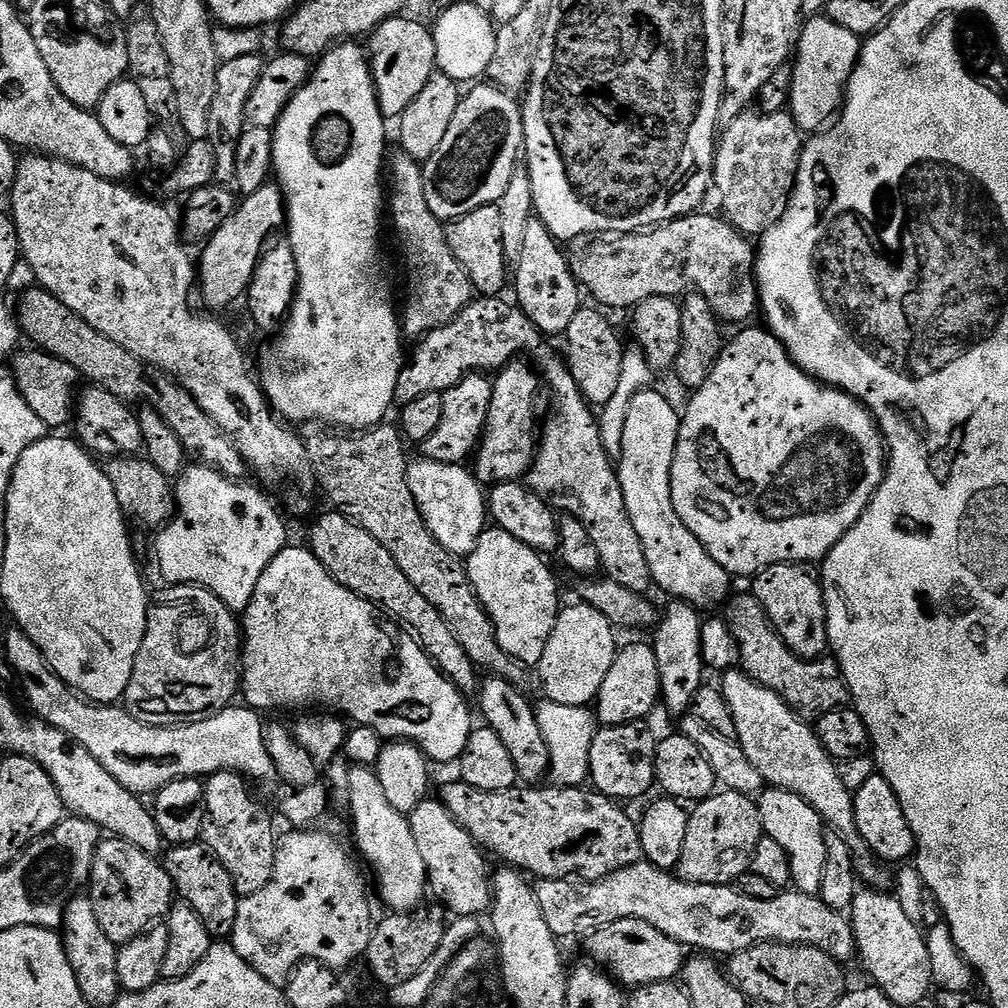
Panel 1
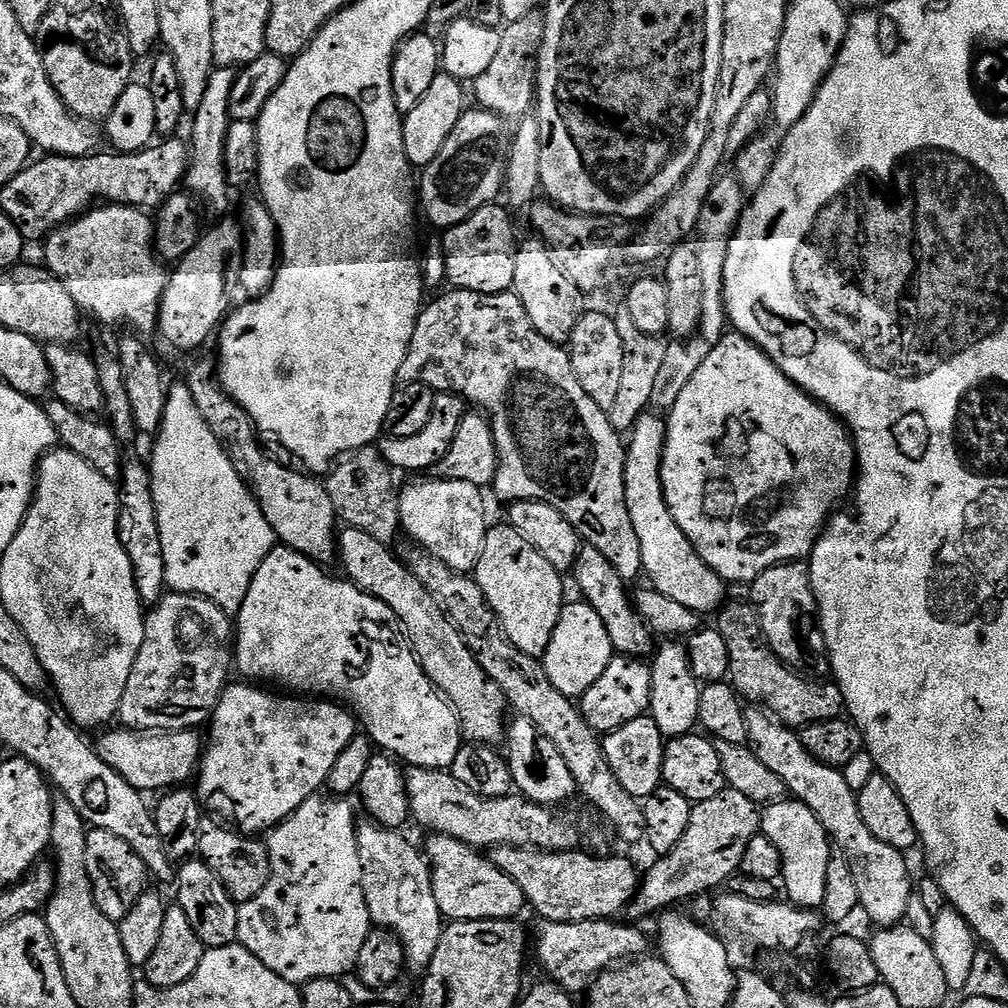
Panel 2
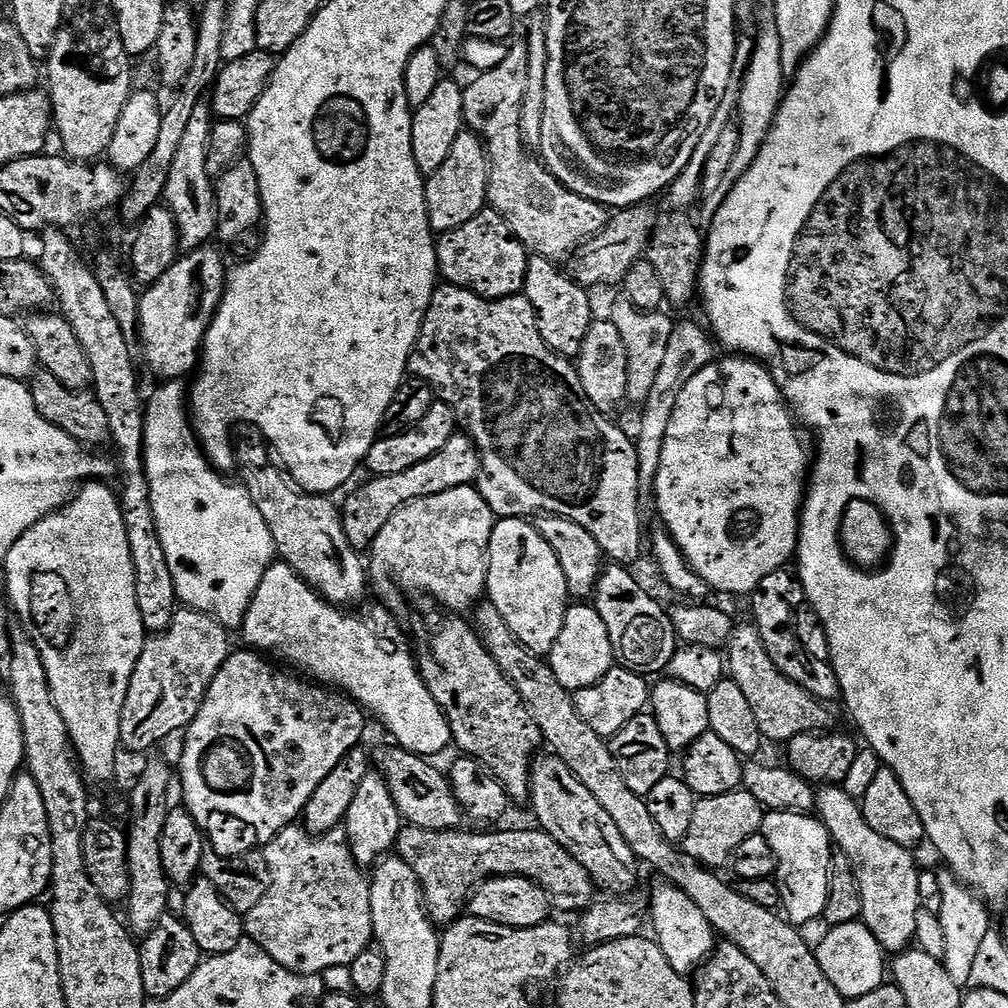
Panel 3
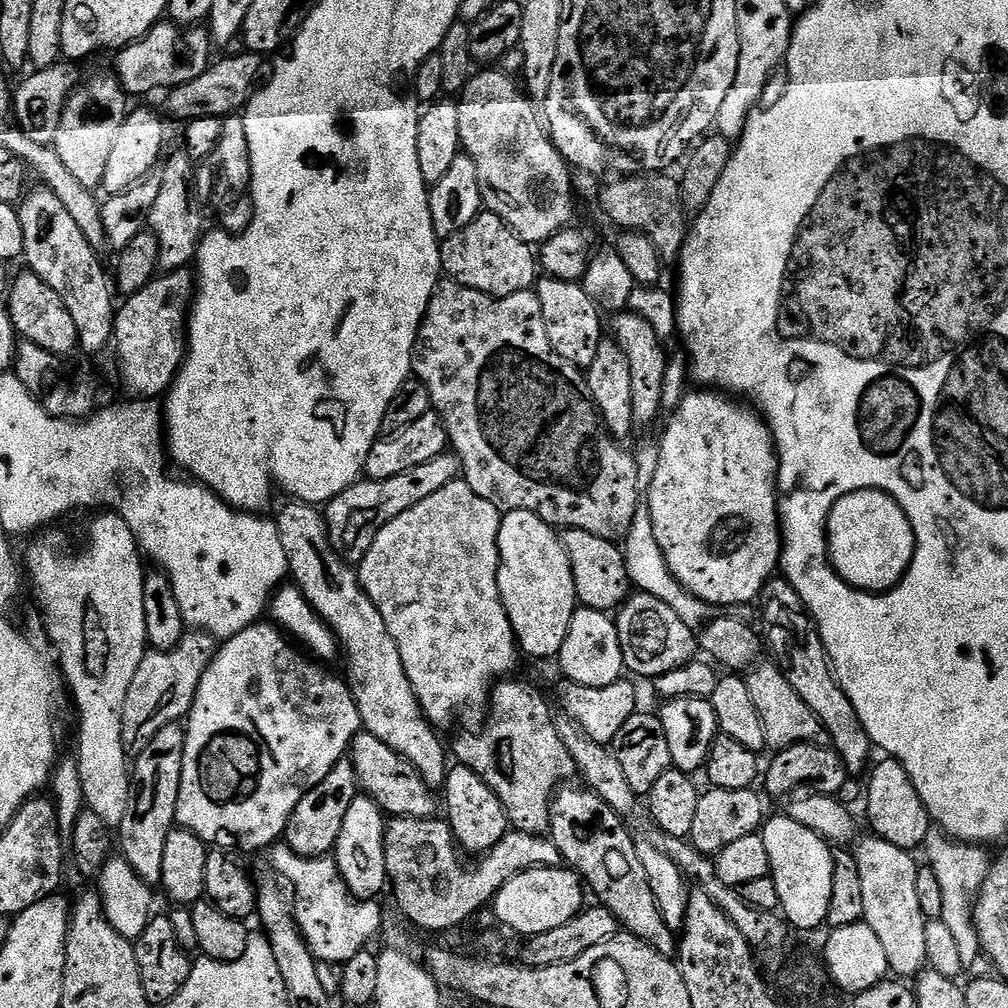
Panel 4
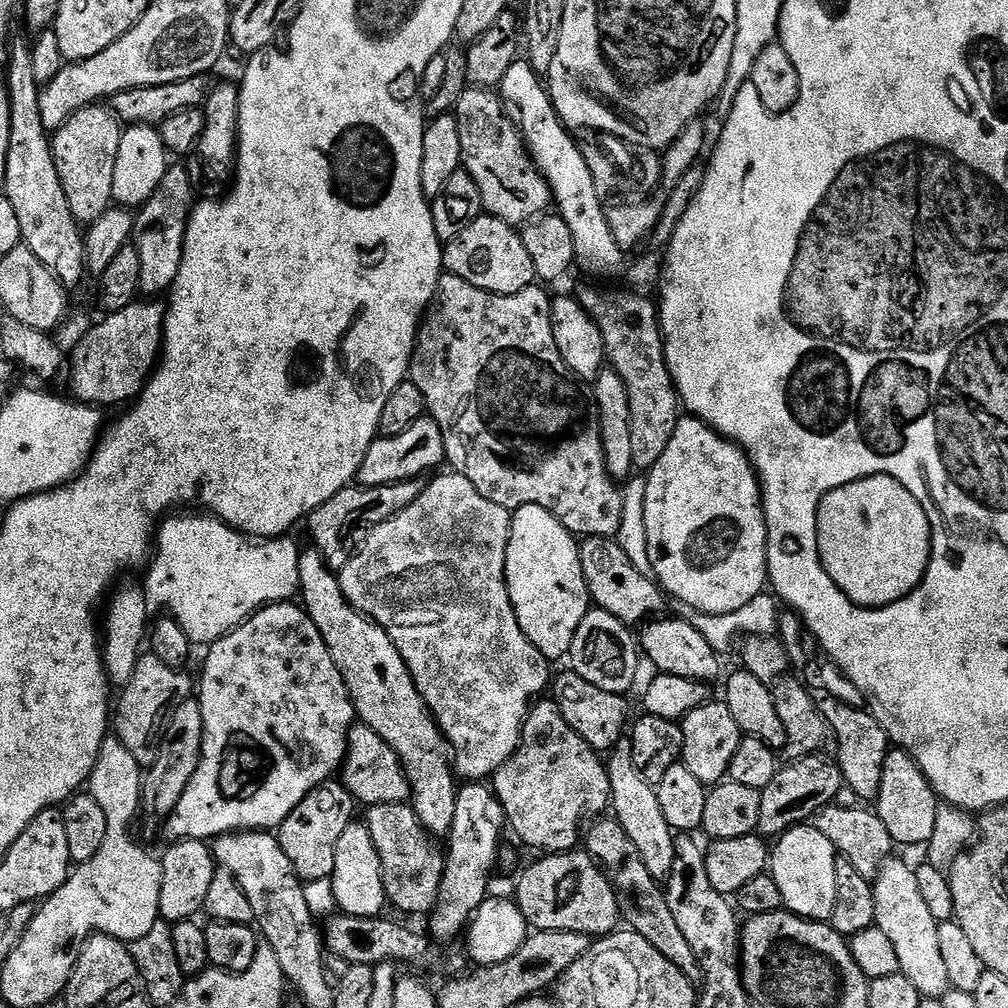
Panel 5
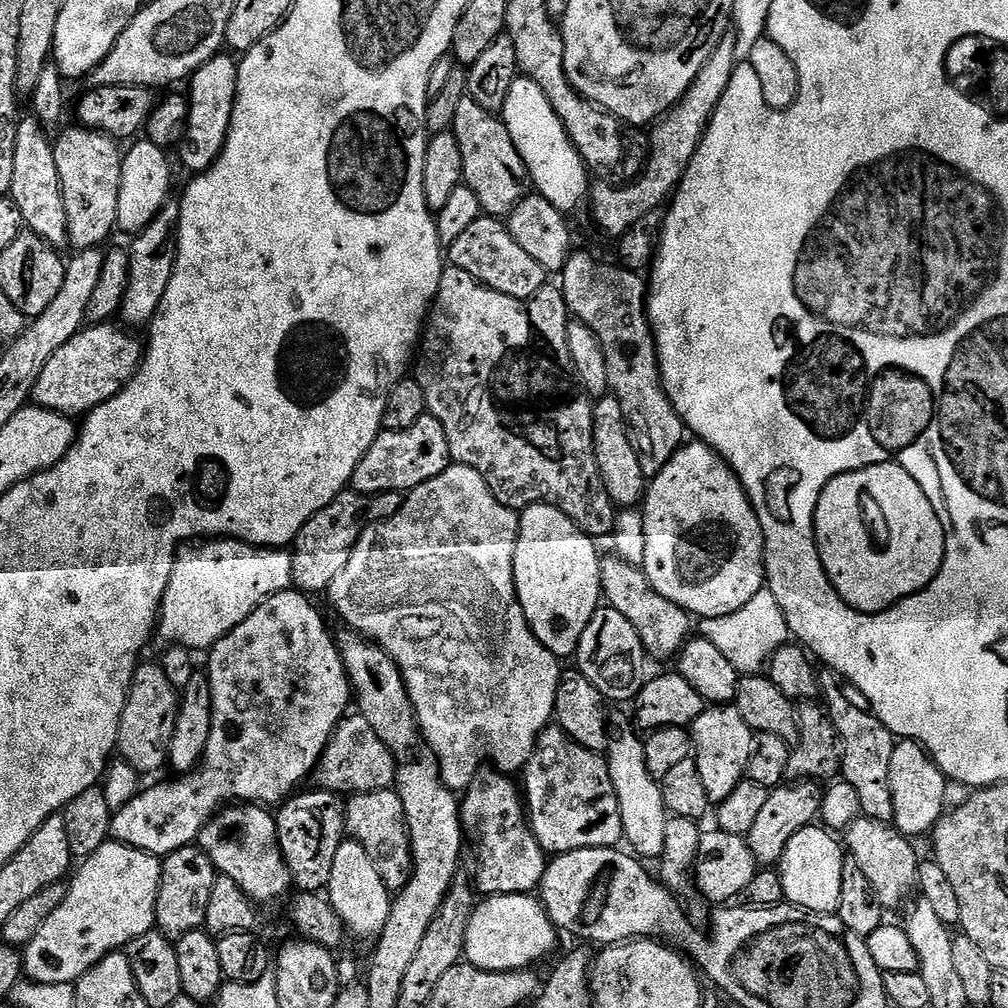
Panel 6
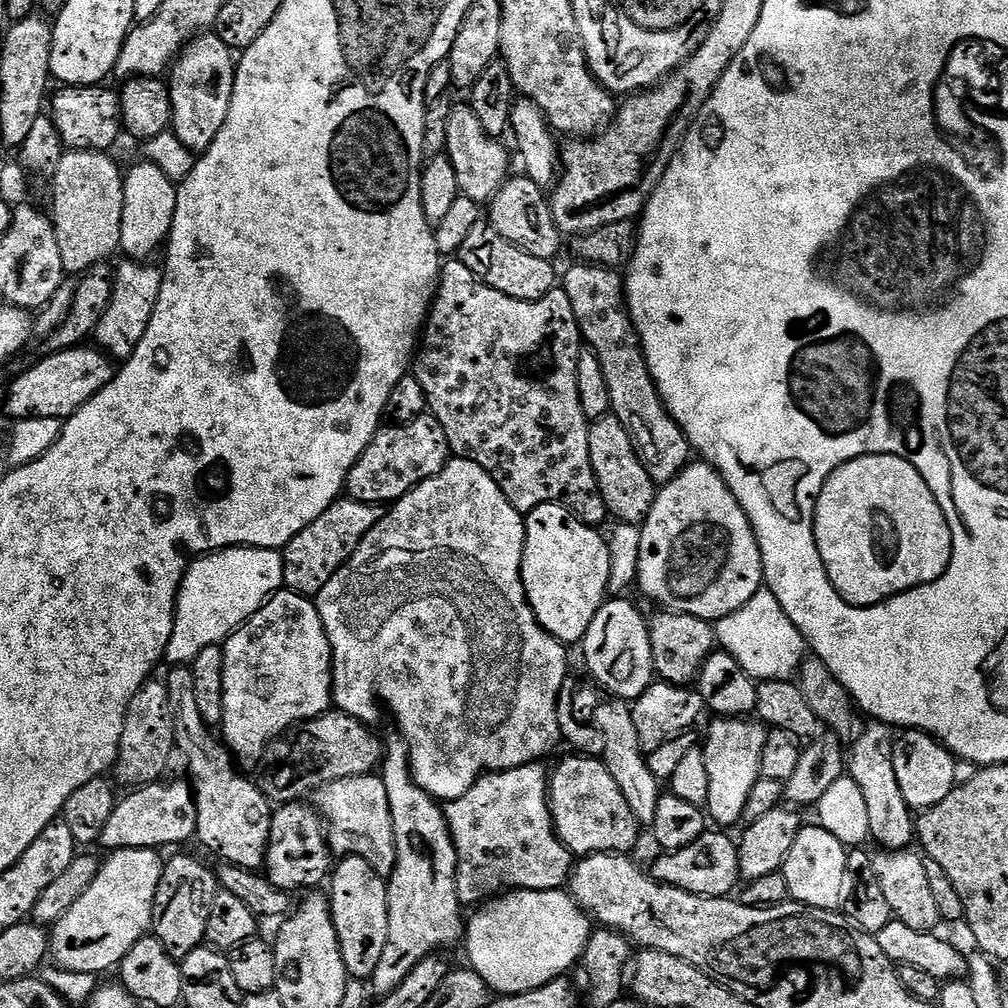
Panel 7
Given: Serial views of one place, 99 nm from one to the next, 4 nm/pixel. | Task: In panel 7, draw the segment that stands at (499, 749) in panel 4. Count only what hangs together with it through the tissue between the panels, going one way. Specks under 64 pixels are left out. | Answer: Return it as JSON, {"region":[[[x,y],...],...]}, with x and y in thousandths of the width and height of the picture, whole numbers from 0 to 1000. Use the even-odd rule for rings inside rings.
{"region":[[[578,748],[563,749],[567,750],[547,763],[544,775],[544,799],[552,830],[575,851],[588,849],[590,845],[626,846],[637,819],[629,812],[621,792],[617,792],[609,768],[605,768],[598,753]]]}

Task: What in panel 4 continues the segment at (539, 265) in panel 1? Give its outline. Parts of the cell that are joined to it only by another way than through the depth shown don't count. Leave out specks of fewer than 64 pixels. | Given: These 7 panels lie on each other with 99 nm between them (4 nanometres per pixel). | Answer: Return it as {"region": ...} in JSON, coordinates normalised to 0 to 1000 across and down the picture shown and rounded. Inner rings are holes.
{"region":[[[541,273],[533,277],[530,283],[530,289],[534,300],[538,300],[538,319],[542,319],[542,335],[546,335],[546,343],[554,355],[562,355],[569,364],[581,367],[589,360],[589,354],[593,351],[593,343],[601,335],[601,321],[597,316],[595,305],[581,292],[578,281],[572,279],[555,278],[552,275]]]}

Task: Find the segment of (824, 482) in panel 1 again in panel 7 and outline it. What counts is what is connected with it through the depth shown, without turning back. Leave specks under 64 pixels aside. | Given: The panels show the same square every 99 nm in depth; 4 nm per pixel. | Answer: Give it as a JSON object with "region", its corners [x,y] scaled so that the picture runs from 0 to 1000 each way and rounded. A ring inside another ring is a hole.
{"region":[[[697,458],[683,463],[651,489],[651,497],[635,525],[637,550],[633,557],[633,583],[647,595],[655,595],[654,602],[680,607],[703,617],[728,609],[758,579],[756,550],[748,526],[728,490],[720,482],[709,463]]]}

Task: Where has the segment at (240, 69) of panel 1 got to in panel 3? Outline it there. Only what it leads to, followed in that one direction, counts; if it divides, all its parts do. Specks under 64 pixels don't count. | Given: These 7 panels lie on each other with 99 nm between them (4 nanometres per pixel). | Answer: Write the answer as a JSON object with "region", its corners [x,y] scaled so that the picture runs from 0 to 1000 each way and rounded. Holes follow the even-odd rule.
{"region":[[[200,101],[192,105],[192,113],[179,138],[178,148],[173,152],[173,162],[169,164],[169,177],[165,177],[165,188],[161,198],[175,217],[180,251],[191,250],[209,243],[215,233],[214,188],[211,176],[207,175],[204,169],[211,122],[212,116],[205,102]]]}

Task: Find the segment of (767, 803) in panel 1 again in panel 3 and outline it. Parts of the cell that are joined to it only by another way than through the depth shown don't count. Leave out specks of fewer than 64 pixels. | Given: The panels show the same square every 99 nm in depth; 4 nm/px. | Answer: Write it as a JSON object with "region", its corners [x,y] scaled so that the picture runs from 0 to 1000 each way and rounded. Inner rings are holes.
{"region":[[[762,806],[756,828],[764,835],[764,843],[768,843],[768,872],[774,881],[774,895],[781,912],[791,919],[799,919],[805,913],[813,914],[821,890],[821,864],[827,844],[825,828],[813,813],[791,806]]]}

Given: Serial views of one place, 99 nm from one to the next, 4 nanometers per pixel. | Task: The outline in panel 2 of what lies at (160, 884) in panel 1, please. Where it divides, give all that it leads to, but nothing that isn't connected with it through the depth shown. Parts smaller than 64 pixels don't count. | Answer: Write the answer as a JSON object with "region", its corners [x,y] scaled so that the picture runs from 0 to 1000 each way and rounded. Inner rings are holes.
{"region":[[[88,820],[85,831],[85,867],[91,876],[93,895],[97,895],[97,903],[101,903],[105,911],[116,915],[125,911],[129,903],[133,903],[133,899],[148,880],[147,875],[149,876],[146,859],[128,836],[108,823],[93,820]]]}

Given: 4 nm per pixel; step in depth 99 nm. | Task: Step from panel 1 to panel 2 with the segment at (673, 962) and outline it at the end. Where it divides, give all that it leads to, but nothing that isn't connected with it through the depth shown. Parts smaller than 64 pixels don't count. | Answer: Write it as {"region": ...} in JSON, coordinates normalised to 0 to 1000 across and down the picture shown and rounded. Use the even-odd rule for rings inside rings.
{"region":[[[610,912],[581,915],[539,914],[532,925],[532,948],[545,973],[564,986],[578,985],[596,964],[642,949],[643,933],[635,919],[611,917]]]}

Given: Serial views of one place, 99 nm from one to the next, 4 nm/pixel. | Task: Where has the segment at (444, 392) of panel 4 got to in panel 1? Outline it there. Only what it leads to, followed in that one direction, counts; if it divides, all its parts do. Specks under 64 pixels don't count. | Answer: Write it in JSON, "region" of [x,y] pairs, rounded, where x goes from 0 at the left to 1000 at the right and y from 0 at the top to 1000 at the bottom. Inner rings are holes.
{"region":[[[472,296],[469,302],[461,301],[449,317],[437,321],[416,334],[414,341],[417,342],[410,349],[408,346],[403,360],[395,371],[392,400],[397,403],[405,401],[411,395],[415,395],[419,389],[432,387],[438,391],[443,385],[458,379],[458,375],[463,373],[491,370],[503,363],[507,357],[520,351],[516,349],[532,349],[531,360],[538,370],[538,377],[543,388],[545,385],[549,395],[552,396],[552,410],[541,421],[539,418],[538,432],[535,434],[528,463],[525,464],[522,473],[523,483],[530,488],[535,488],[540,497],[548,501],[549,505],[573,514],[573,518],[581,522],[581,530],[585,530],[595,551],[595,562],[600,572],[613,577],[616,581],[621,581],[623,585],[642,588],[644,586],[642,583],[648,582],[645,558],[641,558],[641,546],[637,546],[637,538],[633,538],[633,530],[625,518],[625,510],[621,510],[615,475],[611,472],[609,457],[602,452],[598,441],[592,410],[588,402],[584,401],[575,390],[573,379],[569,379],[561,354],[555,348],[547,349],[542,342],[536,341],[536,337],[538,338],[536,328],[511,301],[503,302],[500,296]]]}

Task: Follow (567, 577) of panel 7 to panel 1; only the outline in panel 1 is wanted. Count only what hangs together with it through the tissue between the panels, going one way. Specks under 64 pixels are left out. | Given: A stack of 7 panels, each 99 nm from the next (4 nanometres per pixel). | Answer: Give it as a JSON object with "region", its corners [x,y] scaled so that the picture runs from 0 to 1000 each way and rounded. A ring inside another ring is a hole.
{"region":[[[491,522],[481,523],[474,542],[462,553],[464,572],[488,614],[494,641],[521,661],[535,660],[558,602],[552,575],[540,556],[537,549],[514,538],[510,530]]]}

